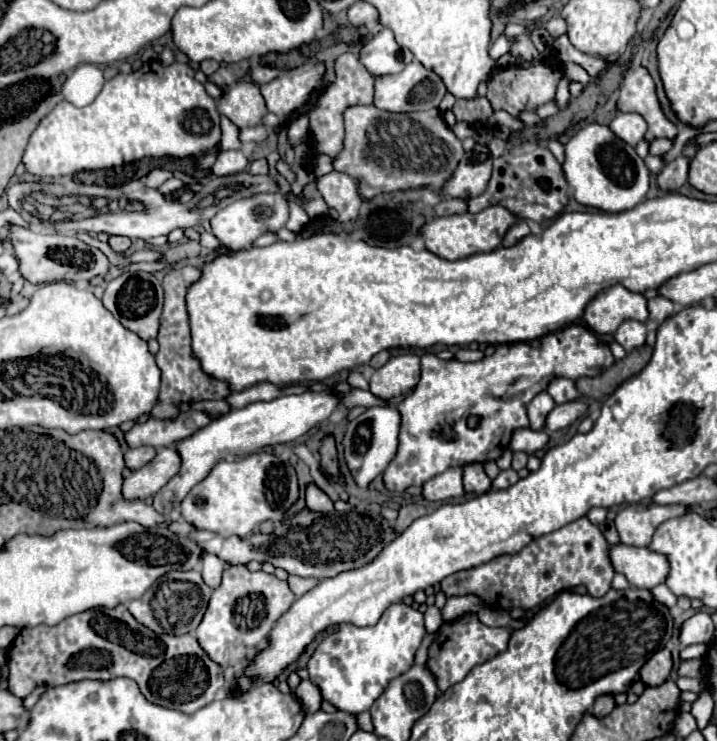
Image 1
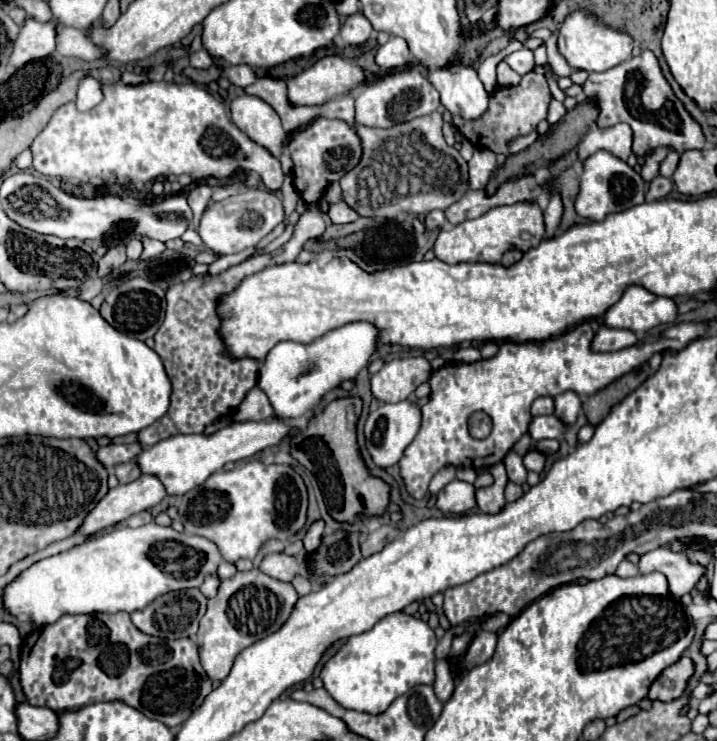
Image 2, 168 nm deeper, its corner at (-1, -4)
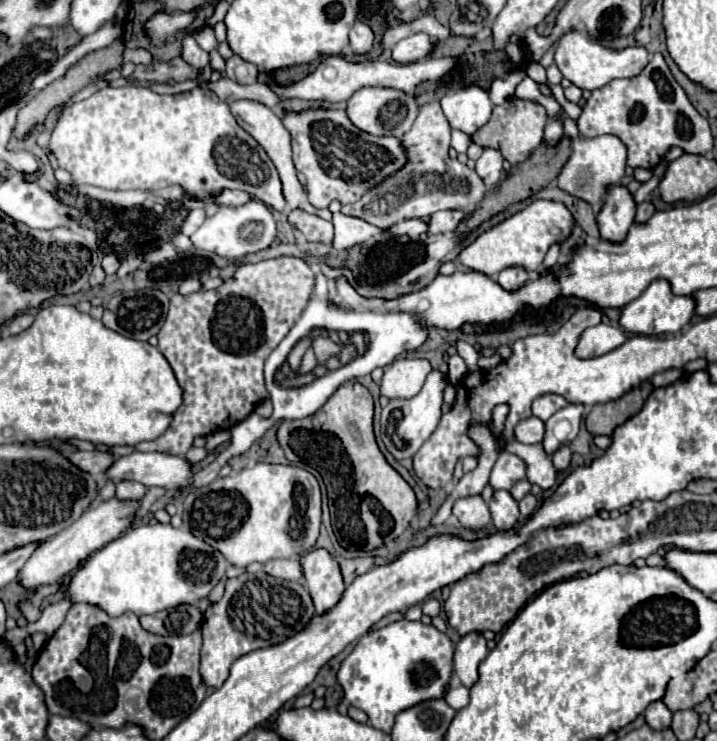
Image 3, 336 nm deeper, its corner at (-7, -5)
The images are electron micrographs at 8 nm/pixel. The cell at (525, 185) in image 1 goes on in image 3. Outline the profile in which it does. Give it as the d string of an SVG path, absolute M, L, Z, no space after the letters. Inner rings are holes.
M444 210L438 214L432 214L428 220L428 232L432 234L442 234L442 232L450 232L458 228L458 222L466 216L464 210Z

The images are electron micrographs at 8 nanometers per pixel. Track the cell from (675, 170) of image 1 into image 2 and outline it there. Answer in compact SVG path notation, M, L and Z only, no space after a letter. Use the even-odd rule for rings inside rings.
M654 177L654 181L650 183L648 187L648 193L646 193L646 203L652 203L652 201L658 201L662 197L666 197L672 189L672 181L666 179L666 177Z

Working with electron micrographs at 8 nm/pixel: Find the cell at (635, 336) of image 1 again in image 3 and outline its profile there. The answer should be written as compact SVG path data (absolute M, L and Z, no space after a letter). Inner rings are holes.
M598 324L592 328L586 328L580 336L580 342L576 346L578 358L594 358L602 356L606 352L612 352L614 348L622 346L626 342L626 336L620 326L612 324Z

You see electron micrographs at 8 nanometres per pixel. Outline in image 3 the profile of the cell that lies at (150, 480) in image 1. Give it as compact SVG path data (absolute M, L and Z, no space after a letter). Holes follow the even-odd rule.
M116 496L110 500L102 500L96 508L84 512L72 526L68 526L52 540L36 548L36 552L20 570L20 582L28 590L36 590L40 584L56 584L60 578L64 578L74 568L78 568L80 562L84 562L92 552L96 552L98 548L106 546L122 532L126 532L132 526L138 510L140 510L140 500L120 500Z

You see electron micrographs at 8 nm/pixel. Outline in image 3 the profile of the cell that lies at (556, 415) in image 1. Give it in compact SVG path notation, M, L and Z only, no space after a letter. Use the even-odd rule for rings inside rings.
M534 416L526 418L516 426L514 434L516 434L516 440L522 444L538 444L544 438L544 422Z

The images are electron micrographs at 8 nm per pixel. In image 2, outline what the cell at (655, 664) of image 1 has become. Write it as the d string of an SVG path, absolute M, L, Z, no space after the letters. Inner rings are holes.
M684 655L676 665L670 665L660 673L660 677L652 683L648 699L652 701L672 701L684 695L690 677L694 675L694 661Z

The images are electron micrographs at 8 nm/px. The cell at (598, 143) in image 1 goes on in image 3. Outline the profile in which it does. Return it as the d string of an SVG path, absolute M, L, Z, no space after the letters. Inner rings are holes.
M614 184L604 194L600 212L596 214L600 236L612 242L624 240L630 224L634 222L634 214L636 214L636 202L632 192L622 184Z

